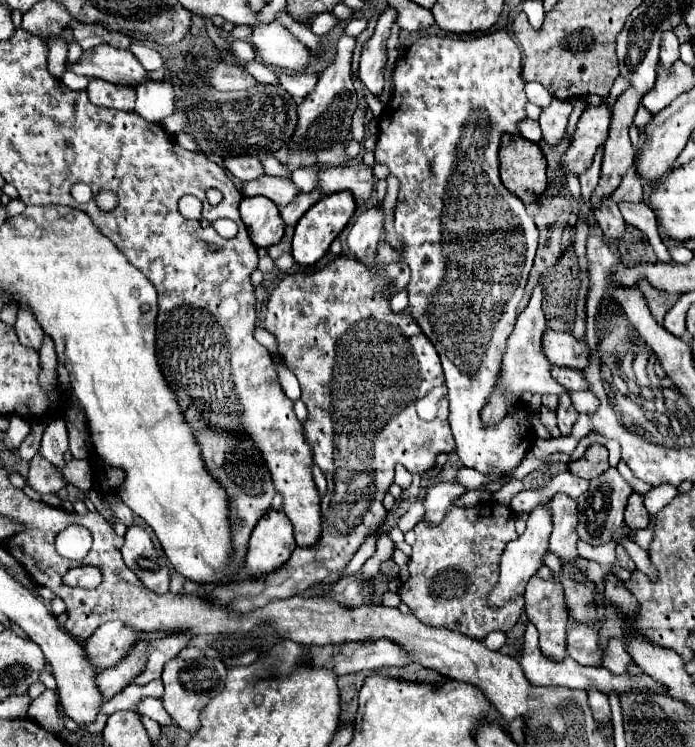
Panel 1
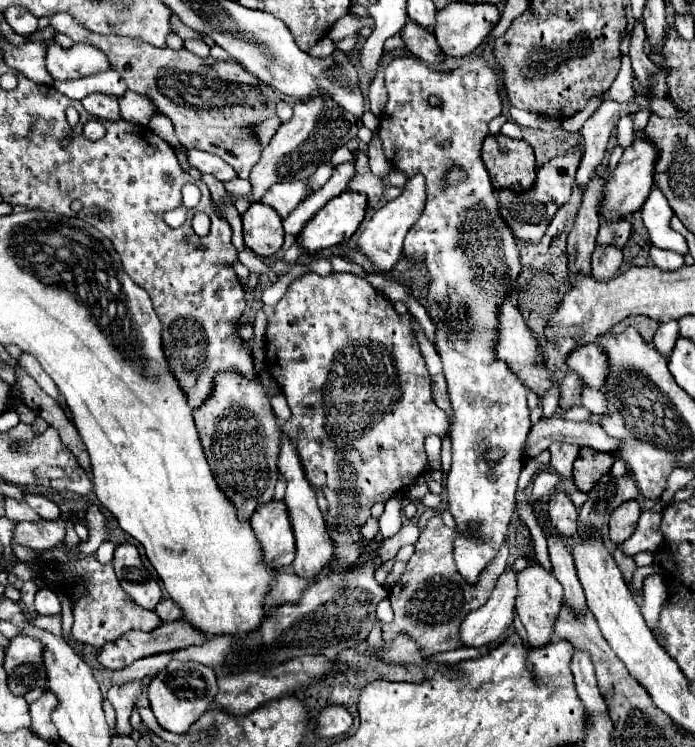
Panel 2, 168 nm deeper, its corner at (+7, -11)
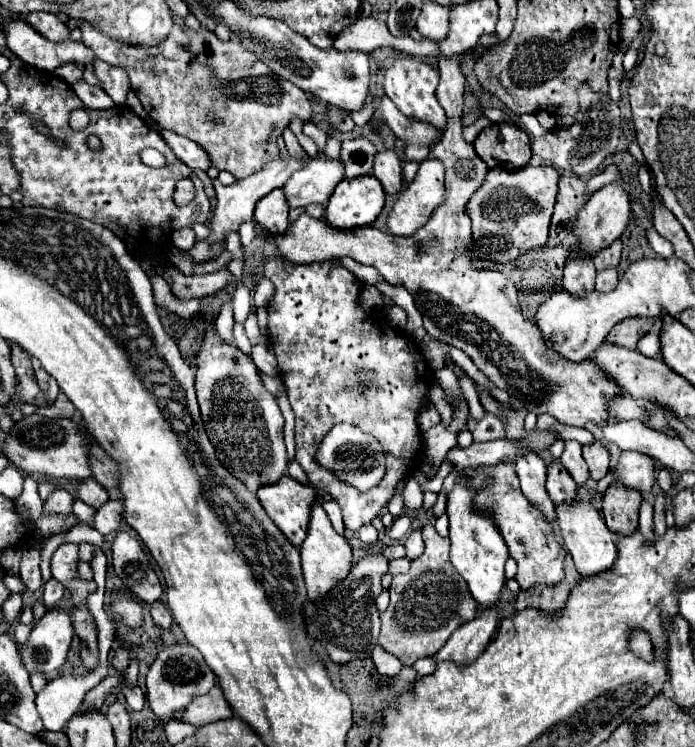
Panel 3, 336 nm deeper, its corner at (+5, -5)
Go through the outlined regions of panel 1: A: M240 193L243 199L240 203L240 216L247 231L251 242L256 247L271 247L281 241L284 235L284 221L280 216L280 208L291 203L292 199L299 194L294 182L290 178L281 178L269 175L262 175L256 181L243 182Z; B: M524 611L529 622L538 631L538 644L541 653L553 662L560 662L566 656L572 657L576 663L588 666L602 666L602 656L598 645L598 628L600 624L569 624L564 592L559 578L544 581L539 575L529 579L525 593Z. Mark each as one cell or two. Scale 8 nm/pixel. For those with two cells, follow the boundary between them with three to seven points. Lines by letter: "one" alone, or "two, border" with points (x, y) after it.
A: two, border (244, 196), (259, 194), (266, 196), (279, 208)
B: two, border (569, 624), (565, 640), (565, 652), (567, 655)

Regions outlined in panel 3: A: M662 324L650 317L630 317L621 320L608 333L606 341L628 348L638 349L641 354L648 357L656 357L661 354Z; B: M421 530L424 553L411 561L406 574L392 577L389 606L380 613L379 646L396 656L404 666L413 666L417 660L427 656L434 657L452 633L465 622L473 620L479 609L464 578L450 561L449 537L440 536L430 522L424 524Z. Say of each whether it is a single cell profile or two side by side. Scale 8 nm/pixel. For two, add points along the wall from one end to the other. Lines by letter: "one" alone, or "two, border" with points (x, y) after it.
A: two, border (657, 323), (636, 344), (637, 348)
B: one

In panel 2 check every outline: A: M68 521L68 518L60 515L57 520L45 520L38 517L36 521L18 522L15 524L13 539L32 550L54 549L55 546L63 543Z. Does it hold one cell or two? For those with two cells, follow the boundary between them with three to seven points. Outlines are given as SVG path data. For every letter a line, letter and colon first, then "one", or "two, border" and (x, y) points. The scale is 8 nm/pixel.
A: one

